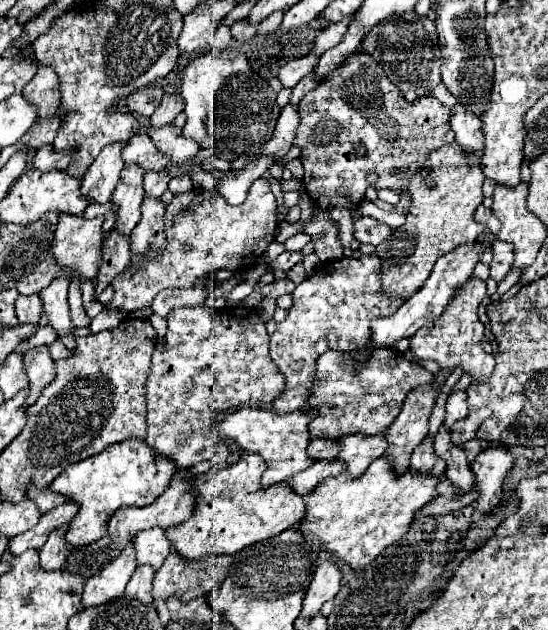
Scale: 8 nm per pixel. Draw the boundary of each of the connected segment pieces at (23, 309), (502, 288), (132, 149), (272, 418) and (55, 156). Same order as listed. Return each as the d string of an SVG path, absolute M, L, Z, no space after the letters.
M38 294L32 296L18 296L16 300L16 316L20 324L38 324L42 316L42 302Z
M512 270L512 272L510 272L510 274L508 274L500 284L498 284L498 290L496 290L496 292L498 292L500 296L506 294L506 292L508 292L516 282L518 282L518 278L520 278L520 270Z
M138 134L138 136L134 136L124 148L122 148L122 160L126 162L126 164L138 164L138 166L142 166L142 170L146 170L146 172L162 172L162 170L166 170L166 166L170 164L170 158L168 156L164 156L164 154L160 154L156 148L154 148L154 144L152 144L152 140L150 140L150 136L148 134Z
M242 408L234 414L228 414L220 422L220 436L236 442L242 452L258 452L266 460L262 486L272 486L312 466L312 458L308 458L306 454L306 446L310 442L308 424L312 416L314 412L302 412L302 410L290 414L276 414L272 410L262 408Z
M52 146L40 148L32 156L32 168L42 170L42 172L52 172L52 170L66 170L70 162L70 152L54 152Z

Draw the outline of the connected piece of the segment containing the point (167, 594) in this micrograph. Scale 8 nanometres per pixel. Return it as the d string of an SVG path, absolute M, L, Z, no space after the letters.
M170 552L170 556L160 566L160 570L156 570L156 574L154 574L152 596L154 596L154 600L168 600L168 598L176 596L182 602L190 602L198 596L208 594L216 586L220 586L222 580L226 580L232 564L234 564L234 556L208 556L208 560L204 558L204 560L190 562L190 560L184 560L182 556L178 556L176 552Z

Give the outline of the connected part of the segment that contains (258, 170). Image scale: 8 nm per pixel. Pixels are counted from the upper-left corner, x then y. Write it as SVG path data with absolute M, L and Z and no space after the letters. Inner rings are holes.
M262 154L258 160L246 164L242 170L230 170L230 176L226 178L226 182L220 184L222 196L226 196L226 200L228 200L230 204L240 204L240 200L246 198L248 186L250 186L256 178L260 178L260 176L270 168L270 164L272 164L272 160L268 160L268 158Z

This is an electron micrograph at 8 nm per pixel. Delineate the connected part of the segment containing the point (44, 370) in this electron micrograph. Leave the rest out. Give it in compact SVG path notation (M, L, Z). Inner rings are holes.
M48 346L34 348L24 354L24 372L28 376L26 404L34 404L46 382L54 380L54 360L48 354Z

